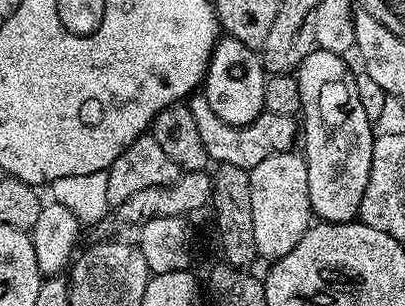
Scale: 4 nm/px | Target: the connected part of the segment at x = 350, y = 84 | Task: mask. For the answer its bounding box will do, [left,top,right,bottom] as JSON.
[295,48,375,222]

